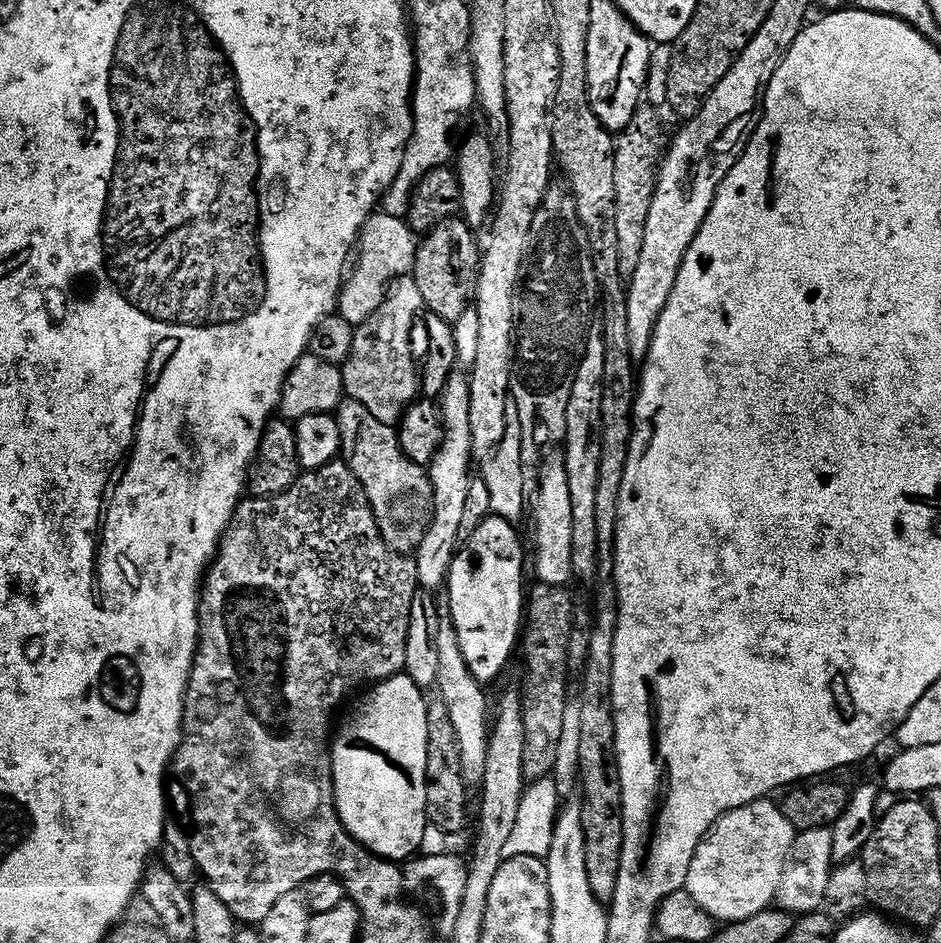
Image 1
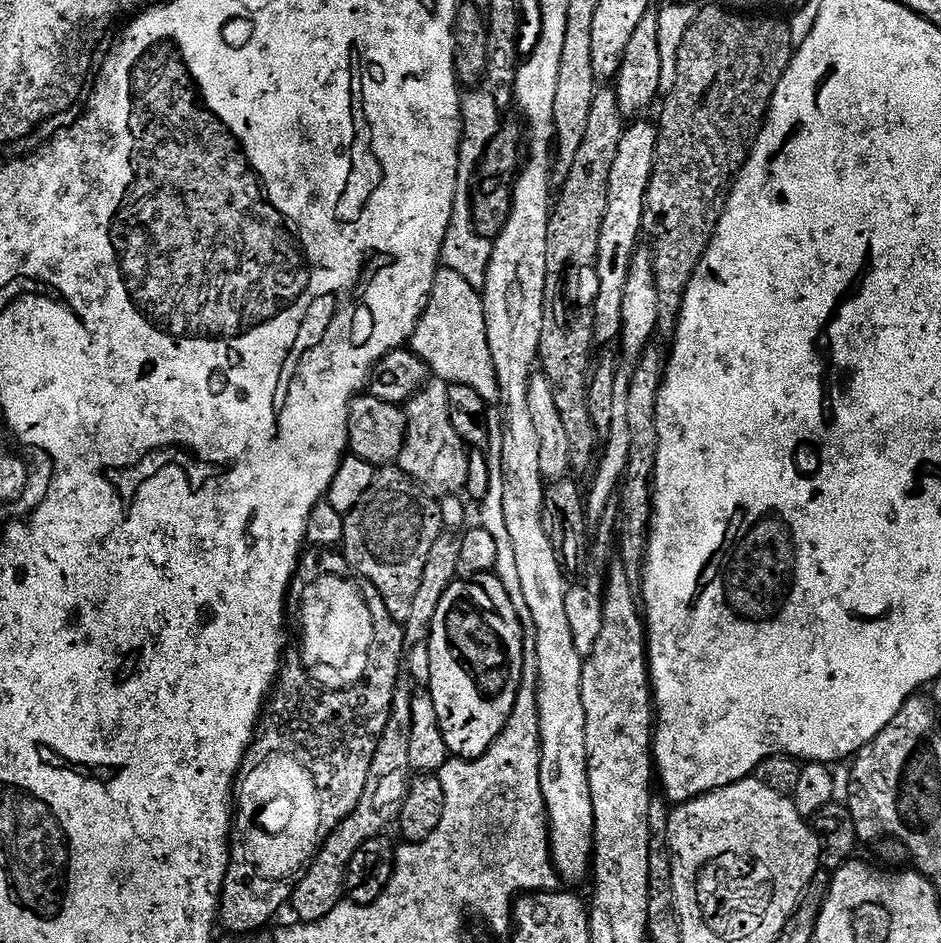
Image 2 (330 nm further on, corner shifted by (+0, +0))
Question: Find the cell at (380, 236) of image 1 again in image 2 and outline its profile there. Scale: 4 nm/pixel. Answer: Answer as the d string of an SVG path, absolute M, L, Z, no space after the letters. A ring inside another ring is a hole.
M441 267L428 295L428 304L420 315L410 347L422 362L426 362L429 373L447 384L470 386L478 390L485 402L496 402L500 398L498 378L494 374L494 358L490 358L490 342L486 338L486 314L483 295L462 274Z

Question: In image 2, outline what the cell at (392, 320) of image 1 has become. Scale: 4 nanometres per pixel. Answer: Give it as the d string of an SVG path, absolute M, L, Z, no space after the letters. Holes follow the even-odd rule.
M429 379L420 392L416 392L404 408L404 417L408 425L404 431L404 445L400 450L398 467L411 476L425 492L433 497L441 498L459 493L468 482L469 449L462 438L458 438L458 430L454 430L454 422L450 422L450 394L445 380Z

